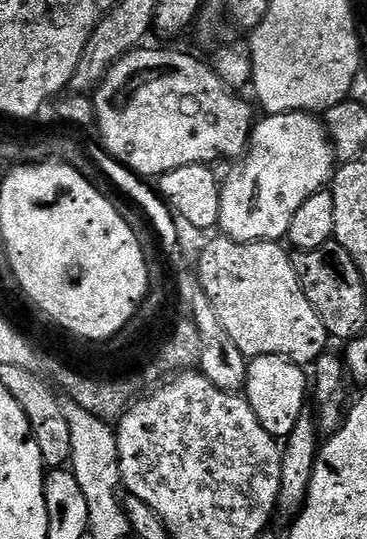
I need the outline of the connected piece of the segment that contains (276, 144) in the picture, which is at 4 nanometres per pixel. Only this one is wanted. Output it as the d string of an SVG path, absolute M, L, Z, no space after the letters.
M288 111L282 115L265 115L254 126L249 149L229 176L224 176L219 201L219 227L236 243L281 241L288 236L291 220L299 205L315 193L326 190L335 174L335 152L324 122L308 111Z

